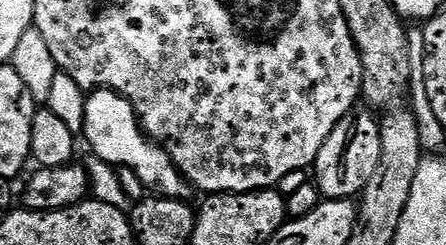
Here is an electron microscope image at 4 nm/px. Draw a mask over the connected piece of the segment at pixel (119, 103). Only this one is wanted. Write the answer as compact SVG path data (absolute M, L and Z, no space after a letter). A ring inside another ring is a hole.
M107 88L92 91L86 97L82 135L87 136L87 144L94 155L101 157L107 164L133 170L147 190L171 200L188 199L189 185L186 178L172 162L171 155L140 128L139 117L124 96L118 96Z

